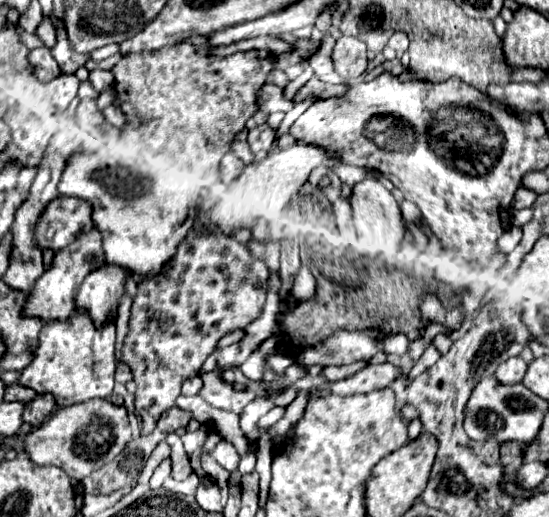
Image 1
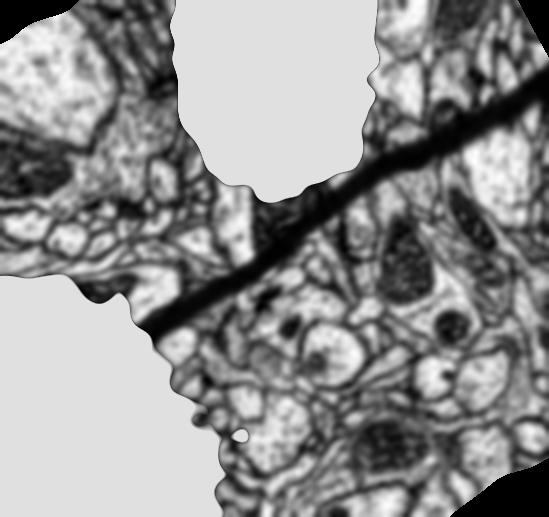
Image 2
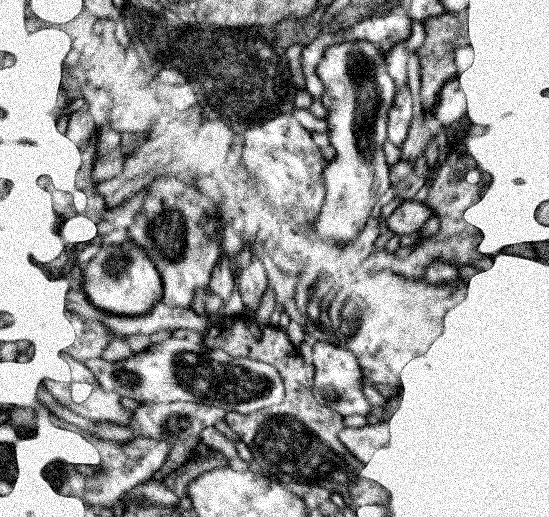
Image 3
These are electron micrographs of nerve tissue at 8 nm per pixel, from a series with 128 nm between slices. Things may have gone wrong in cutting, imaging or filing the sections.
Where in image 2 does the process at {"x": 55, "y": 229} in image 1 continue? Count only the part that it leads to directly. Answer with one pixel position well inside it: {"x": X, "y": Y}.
{"x": 164, "y": 182}

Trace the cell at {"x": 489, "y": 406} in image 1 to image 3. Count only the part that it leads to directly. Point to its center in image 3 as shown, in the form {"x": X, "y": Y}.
{"x": 182, "y": 372}

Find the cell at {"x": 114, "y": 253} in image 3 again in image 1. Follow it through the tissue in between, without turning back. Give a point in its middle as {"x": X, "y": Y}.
{"x": 377, "y": 211}

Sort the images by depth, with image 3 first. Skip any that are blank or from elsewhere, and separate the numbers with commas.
3, 2, 1

